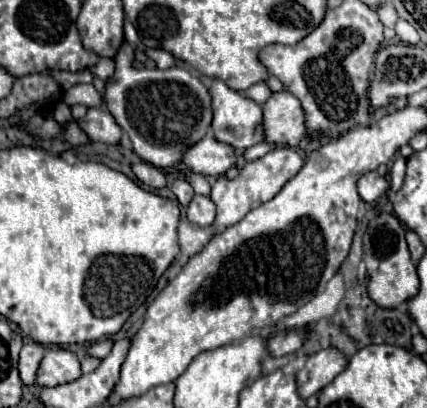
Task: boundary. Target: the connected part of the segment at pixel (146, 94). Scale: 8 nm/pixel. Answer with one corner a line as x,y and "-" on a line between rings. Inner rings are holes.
126,41
116,54
116,71
106,81
104,101
106,109
118,121
118,125
132,139
134,151
140,159
166,169
168,173
186,171
195,194
208,195
210,183
198,173
190,173
180,161
182,151
202,139
210,129
212,109
210,95
204,83
194,77
188,69
170,67
170,69
136,69
132,65
134,49

